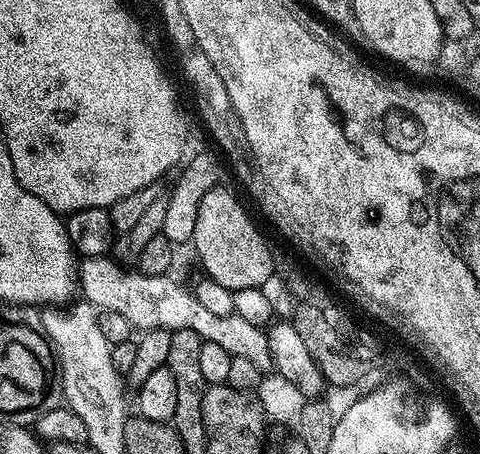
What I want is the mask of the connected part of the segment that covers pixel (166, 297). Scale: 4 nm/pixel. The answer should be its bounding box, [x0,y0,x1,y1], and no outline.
[76,255,271,372]

